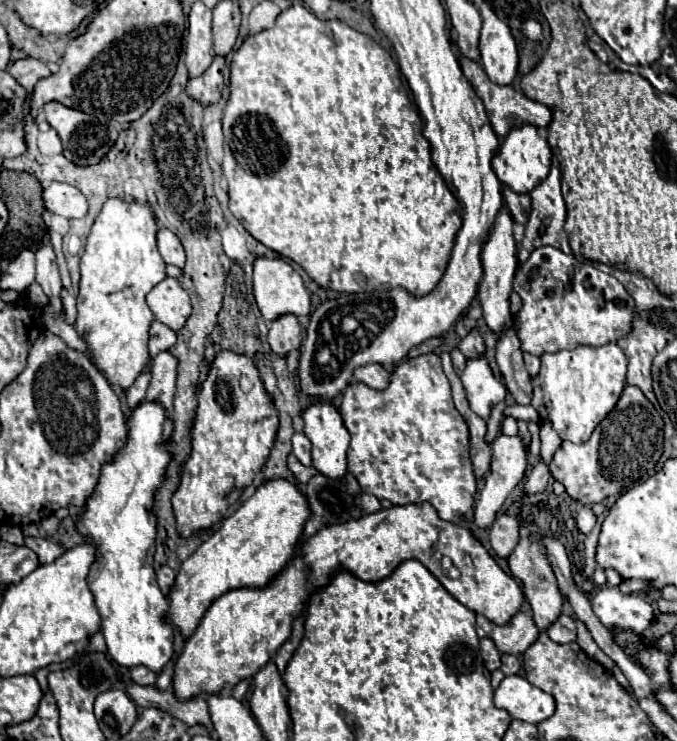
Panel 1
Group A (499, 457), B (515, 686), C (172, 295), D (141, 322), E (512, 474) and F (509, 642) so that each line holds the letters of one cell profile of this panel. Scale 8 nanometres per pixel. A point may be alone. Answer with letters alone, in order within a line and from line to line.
A E
B
C
D
F

